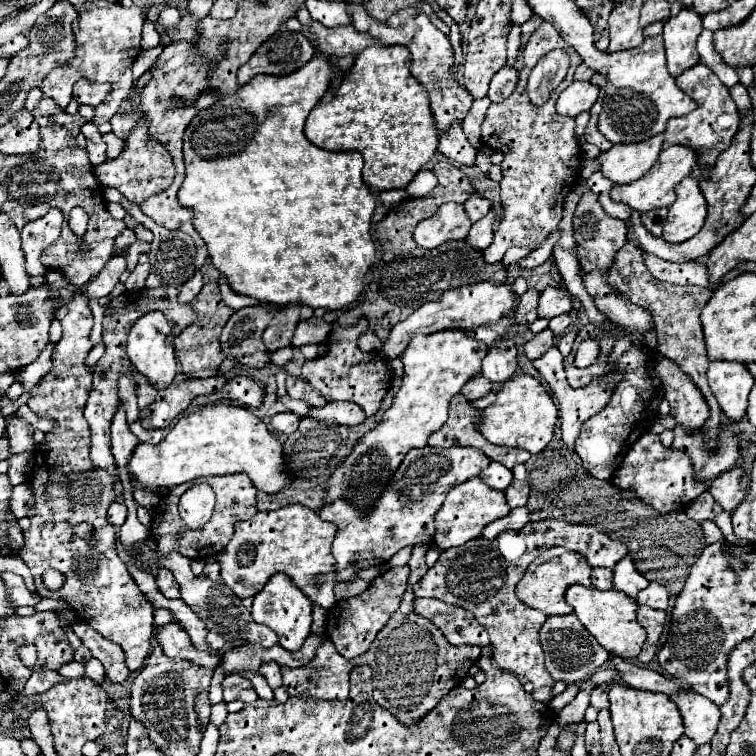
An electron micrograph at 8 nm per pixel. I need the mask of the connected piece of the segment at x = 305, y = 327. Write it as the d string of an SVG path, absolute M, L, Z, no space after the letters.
M309 318L305 322L299 322L299 326L295 328L291 345L299 348L307 344L321 344L327 338L329 330L331 330L331 324L325 322L323 318Z

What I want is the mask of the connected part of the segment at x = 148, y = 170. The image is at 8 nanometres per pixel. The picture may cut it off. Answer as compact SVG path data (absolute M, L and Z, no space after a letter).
M141 118L135 128L131 130L129 138L125 140L125 148L119 154L119 158L107 160L99 166L95 166L95 174L103 186L113 186L117 188L129 202L141 204L145 198L163 192L165 188L171 186L173 176L175 176L175 166L171 160L171 154L167 154L165 146L161 142L155 142L147 134L147 118Z

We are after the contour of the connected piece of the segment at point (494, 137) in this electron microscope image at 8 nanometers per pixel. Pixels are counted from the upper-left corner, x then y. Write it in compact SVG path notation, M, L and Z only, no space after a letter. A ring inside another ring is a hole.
M543 22L525 44L523 52L523 68L519 72L519 84L515 92L499 102L491 104L485 120L481 124L481 142L491 150L503 152L505 160L501 162L503 180L501 180L501 204L503 204L503 218L497 226L493 244L483 250L483 258L487 262L499 262L511 246L529 246L537 248L559 224L563 212L563 198L577 186L579 170L581 170L581 148L575 138L575 118L567 118L555 112L555 100L563 88L573 82L573 72L581 64L579 54L563 42L557 30ZM553 48L567 48L571 58L569 70L565 80L559 88L551 94L551 98L543 106L529 104L525 94L525 84L531 68Z

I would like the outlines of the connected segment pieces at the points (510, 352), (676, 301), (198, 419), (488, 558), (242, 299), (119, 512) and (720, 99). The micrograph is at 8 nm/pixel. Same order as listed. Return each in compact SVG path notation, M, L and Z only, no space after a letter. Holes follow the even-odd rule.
M497 340L487 356L483 358L483 376L493 384L501 386L517 370L517 348L513 340Z
M627 242L617 252L615 262L609 268L609 282L611 282L613 290L623 294L623 298L631 300L637 306L651 310L653 320L655 320L655 328L657 328L657 336L659 336L659 352L663 356L667 356L669 360L677 362L683 368L683 372L691 376L691 380L701 390L701 394L705 396L705 400L711 408L711 416L707 418L707 422L703 426L709 432L705 436L705 440L709 442L709 446L713 446L715 438L717 438L717 430L719 430L721 408L719 408L719 404L717 404L717 400L711 394L711 388L707 384L705 372L707 372L709 358L707 358L707 352L705 352L705 340L703 340L703 330L701 330L701 320L699 320L703 306L711 298L711 290L703 288L703 286L675 286L675 284L659 282L647 270L647 266L643 262L643 254L639 252L639 248L633 242Z
M205 406L197 412L185 414L169 430L167 438L159 444L141 444L133 450L127 470L141 488L173 488L199 476L223 476L223 474L249 474L251 482L269 494L279 492L289 484L283 466L283 446L267 430L259 416L241 406Z
M539 520L529 522L519 532L503 532L495 540L485 540L485 554L481 558L477 558L477 552L473 550L453 558L447 554L441 556L413 588L417 598L437 598L473 612L473 616L485 626L491 636L493 662L501 670L527 678L535 686L533 698L539 702L551 700L551 686L555 684L543 666L543 650L539 644L539 628L547 616L541 610L535 610L531 606L527 608L523 602L519 602L515 596L515 586L525 574L527 566L545 548L557 544L571 552L579 552L593 568L613 568L627 554L627 544L623 544L617 536L597 530L593 524Z
M223 276L219 278L219 286L221 286L221 296L223 296L223 302L225 302L229 308L239 310L239 308L261 304L253 298L235 294L235 292L229 288L229 284L227 284L227 280L225 280Z
M111 502L111 506L109 506L109 510L107 510L107 520L113 524L113 526L123 526L123 522L125 522L125 518L127 518L127 508L125 508L125 504L123 502Z
M695 64L693 68L685 70L681 76L675 78L677 86L689 94L699 106L689 112L687 116L681 118L671 118L667 122L667 130L665 130L665 148L673 146L673 144L685 144L695 148L695 152L699 154L699 166L693 168L691 176L699 178L701 176L701 166L703 164L713 164L717 160L717 156L729 148L733 134L739 128L739 110L733 102L733 98L729 96L727 86L705 66L705 64ZM721 118L731 118L731 120L721 120ZM725 122L725 124L723 124Z

